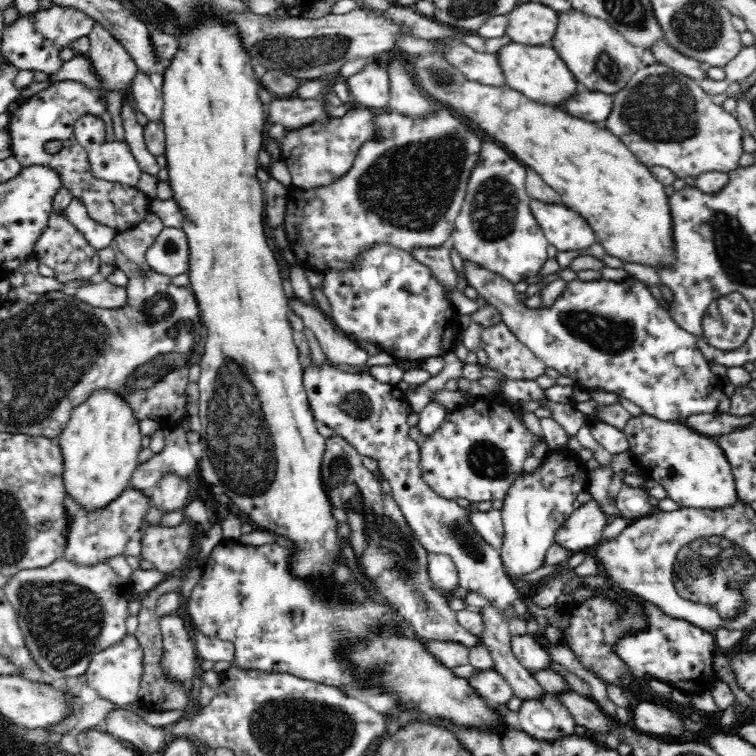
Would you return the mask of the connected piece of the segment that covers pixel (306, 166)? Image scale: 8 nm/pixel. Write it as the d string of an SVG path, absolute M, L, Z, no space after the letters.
M356 107L342 117L324 118L297 129L283 128L273 141L279 150L279 160L288 167L292 185L303 189L326 187L344 176L352 168L361 144L373 138L373 116L376 114L376 110Z

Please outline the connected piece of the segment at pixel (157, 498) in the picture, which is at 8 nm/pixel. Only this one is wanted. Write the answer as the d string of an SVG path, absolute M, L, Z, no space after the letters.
M169 475L152 489L152 503L162 513L183 511L190 496L187 478Z

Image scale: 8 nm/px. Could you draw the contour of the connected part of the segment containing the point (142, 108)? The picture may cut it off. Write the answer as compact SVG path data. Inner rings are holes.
M138 72L136 80L132 80L132 96L136 102L136 110L146 116L149 122L161 122L163 114L163 95L152 84L146 75Z

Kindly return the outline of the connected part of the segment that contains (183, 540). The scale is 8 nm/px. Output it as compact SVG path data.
M180 524L176 528L150 528L142 536L144 559L154 563L156 570L174 574L185 564L192 542L192 528Z

